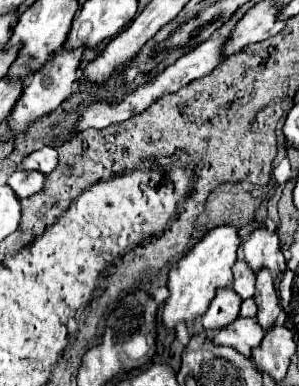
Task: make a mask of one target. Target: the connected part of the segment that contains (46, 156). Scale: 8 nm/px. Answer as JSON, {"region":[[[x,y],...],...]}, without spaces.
{"region":[[[49,145],[29,153],[21,163],[21,169],[35,169],[45,175],[49,175],[55,167],[57,167],[57,151],[55,147],[49,147]]]}

